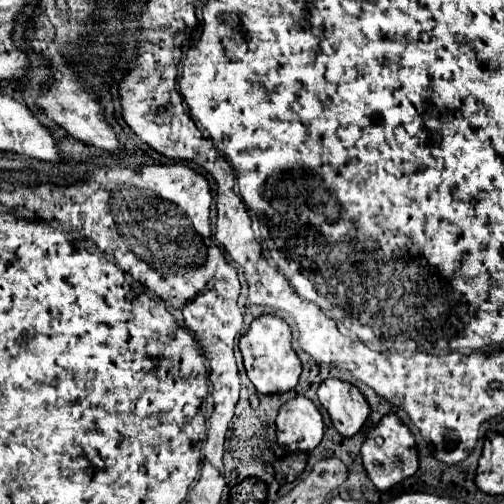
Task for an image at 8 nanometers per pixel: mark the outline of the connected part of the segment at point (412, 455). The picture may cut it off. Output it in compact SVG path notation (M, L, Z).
M396 414L384 416L368 432L368 436L366 436L366 440L360 448L360 454L362 454L362 464L368 472L368 478L378 492L384 492L384 490L392 488L394 484L402 482L404 478L412 476L418 470L418 452L416 452L414 436L412 436L410 428L406 424L402 424Z

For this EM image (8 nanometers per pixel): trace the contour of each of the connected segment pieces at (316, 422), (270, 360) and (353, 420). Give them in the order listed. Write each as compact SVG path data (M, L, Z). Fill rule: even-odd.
M306 396L288 400L276 418L276 440L284 452L310 452L324 434L320 410Z
M264 314L256 318L250 324L250 330L240 338L240 352L244 356L248 378L252 380L252 384L260 394L282 394L292 390L298 384L302 366L296 352L292 350L290 340L292 340L292 334L288 324L282 318L272 314Z
M336 378L324 380L318 388L318 400L322 408L328 412L332 426L344 438L354 436L370 414L368 402L364 400L362 392L356 386L354 390L350 388L350 382L342 382Z

